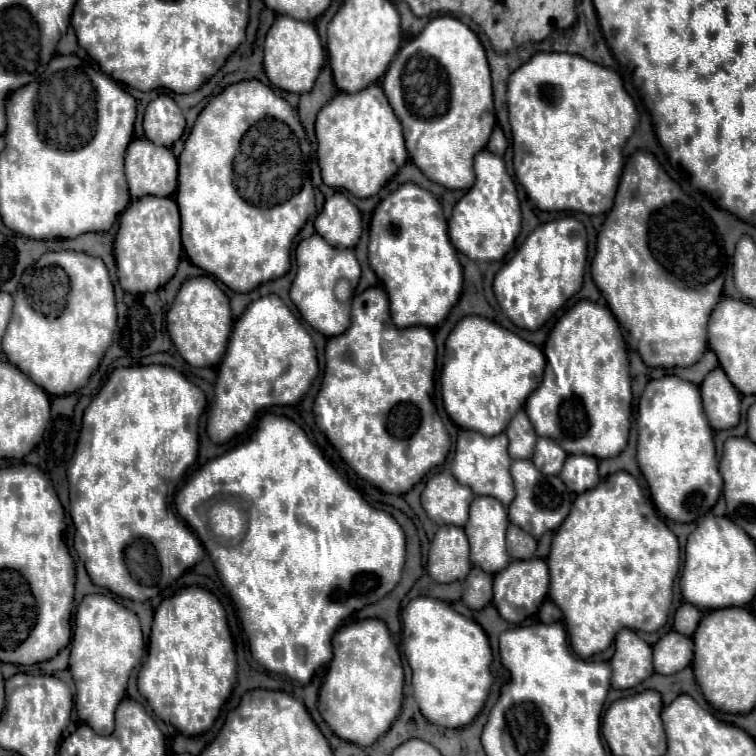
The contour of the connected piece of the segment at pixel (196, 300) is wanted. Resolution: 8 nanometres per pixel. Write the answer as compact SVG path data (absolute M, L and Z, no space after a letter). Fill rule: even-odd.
M197 276L185 280L175 296L175 302L167 312L167 330L177 352L183 356L185 362L197 368L203 366L215 368L221 362L231 334L231 326L233 326L233 316L229 308L229 298L209 276Z

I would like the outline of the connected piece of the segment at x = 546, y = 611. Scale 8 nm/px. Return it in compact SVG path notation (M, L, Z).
M545 600L539 610L539 620L541 622L561 622L561 618L563 618L561 610L551 600Z

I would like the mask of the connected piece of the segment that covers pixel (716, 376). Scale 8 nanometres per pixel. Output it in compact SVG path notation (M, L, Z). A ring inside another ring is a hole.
M721 368L709 372L709 376L703 380L701 398L707 418L715 430L727 430L739 424L741 398Z

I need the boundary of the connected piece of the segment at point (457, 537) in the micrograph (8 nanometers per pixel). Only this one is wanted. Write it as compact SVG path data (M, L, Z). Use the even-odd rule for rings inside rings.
M441 526L427 556L427 572L435 582L463 580L471 570L469 542L459 526Z

